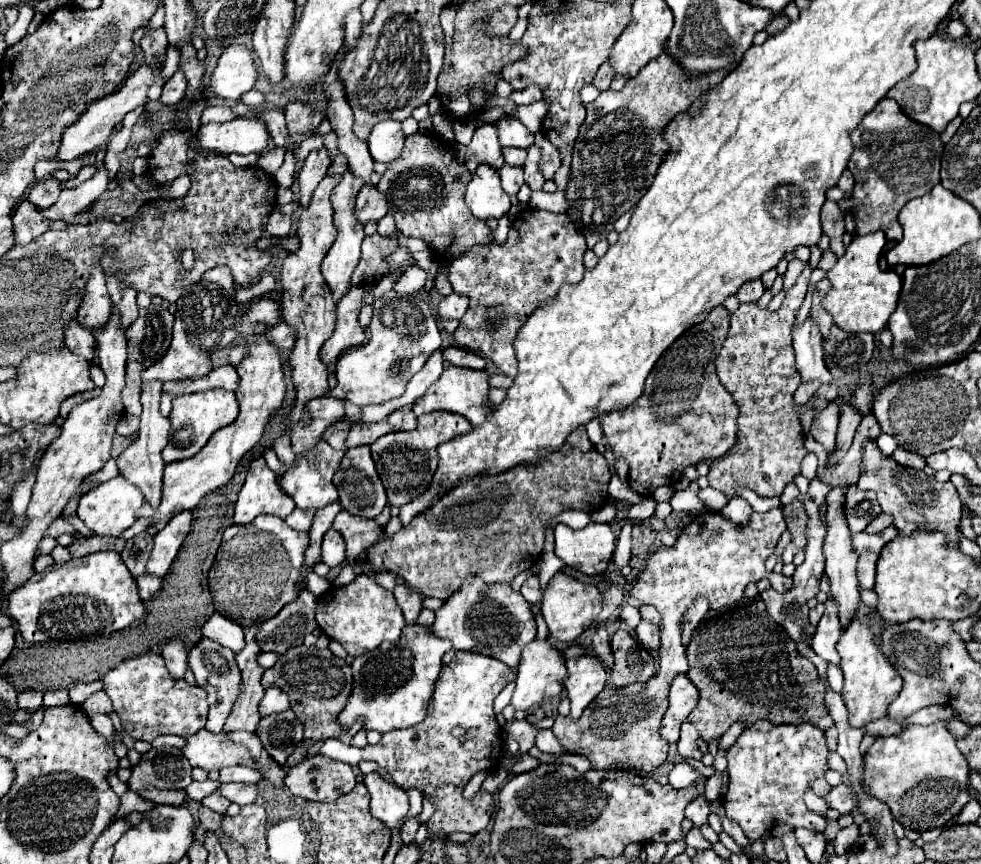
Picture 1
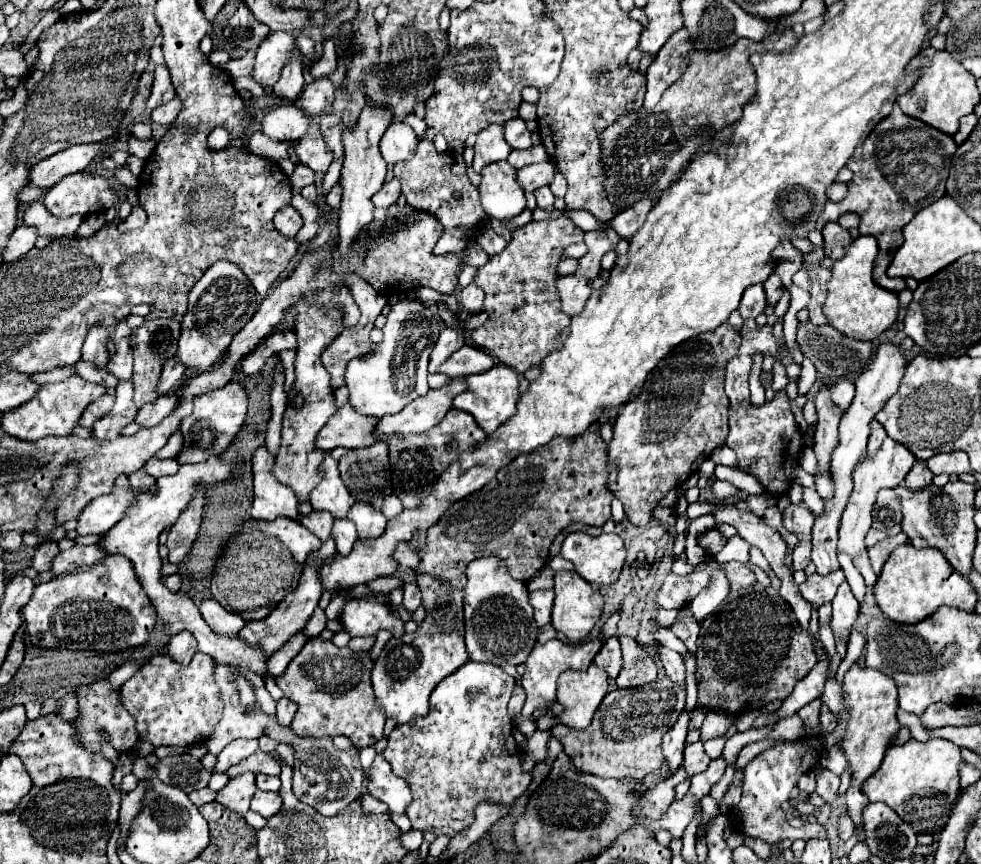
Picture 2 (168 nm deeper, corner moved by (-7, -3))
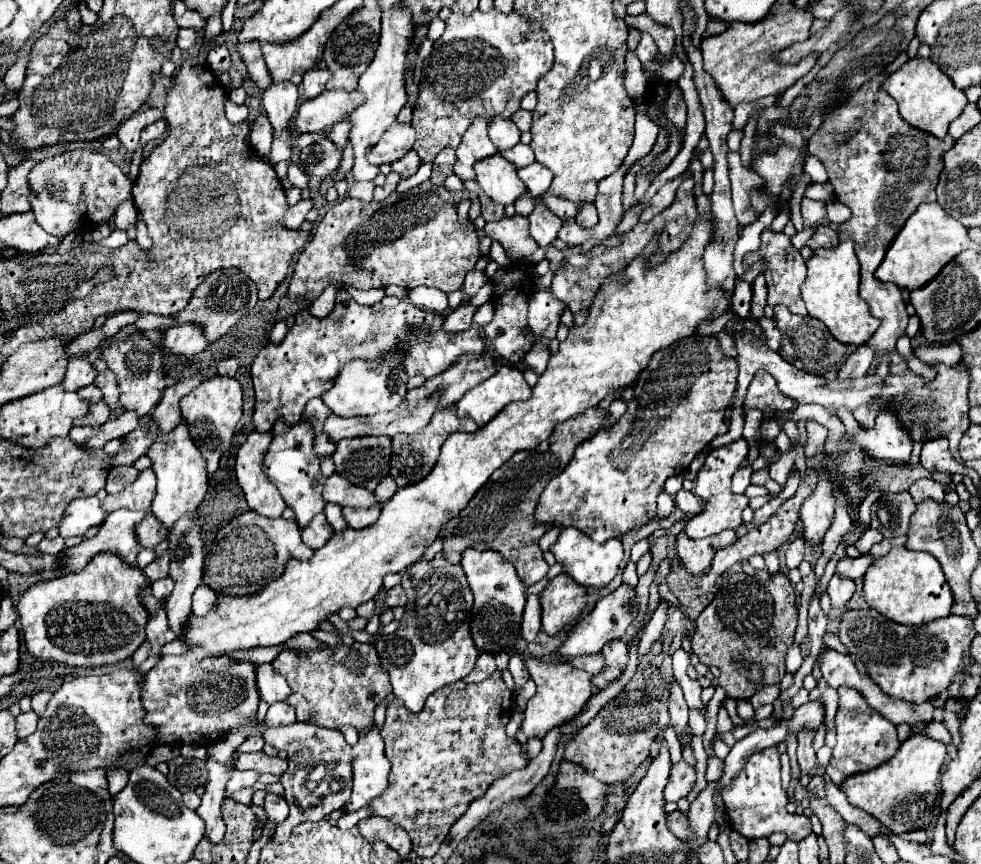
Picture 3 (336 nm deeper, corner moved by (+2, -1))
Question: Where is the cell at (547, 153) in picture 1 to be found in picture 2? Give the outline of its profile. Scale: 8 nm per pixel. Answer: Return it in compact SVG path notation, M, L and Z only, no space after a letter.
M554 167L554 179L552 179L552 183L550 183L550 189L552 189L552 193L556 195L556 197L564 197L564 193L566 193L566 181L564 181L564 177L562 177L562 173Z

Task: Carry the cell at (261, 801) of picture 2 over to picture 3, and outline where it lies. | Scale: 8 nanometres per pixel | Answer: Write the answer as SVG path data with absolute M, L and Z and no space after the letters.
M267 793L267 797L265 797L265 813L267 813L267 817L271 821L283 823L289 817L289 805L287 805L287 801L283 797Z

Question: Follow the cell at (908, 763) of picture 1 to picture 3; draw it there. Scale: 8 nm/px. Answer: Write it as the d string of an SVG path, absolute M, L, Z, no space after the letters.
M911 735L907 741L901 743L899 751L891 761L867 773L847 777L841 783L841 791L847 795L847 801L851 805L873 815L895 835L915 829L927 829L935 817L935 803L941 791L939 779L945 757L947 751L941 741L929 739L927 735Z

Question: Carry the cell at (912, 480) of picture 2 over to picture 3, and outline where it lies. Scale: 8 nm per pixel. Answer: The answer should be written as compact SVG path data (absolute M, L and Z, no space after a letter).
M919 479L919 481L915 481L915 485L911 485L909 493L915 497L917 503L923 501L923 499L933 499L937 503L945 501L943 487L937 481L931 481L931 479Z

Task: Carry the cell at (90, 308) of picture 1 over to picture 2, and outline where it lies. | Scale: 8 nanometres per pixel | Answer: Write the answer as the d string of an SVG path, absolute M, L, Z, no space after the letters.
M104 323L92 325L82 347L82 357L96 363L98 367L104 367L108 363L108 349L106 349L108 337L110 337L110 329Z

